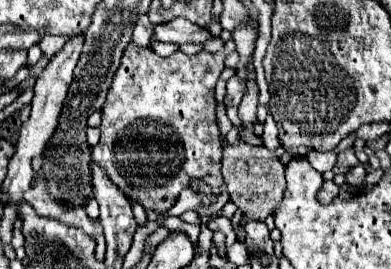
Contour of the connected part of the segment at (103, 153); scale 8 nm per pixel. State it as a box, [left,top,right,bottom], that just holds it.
[92,39,232,213]

